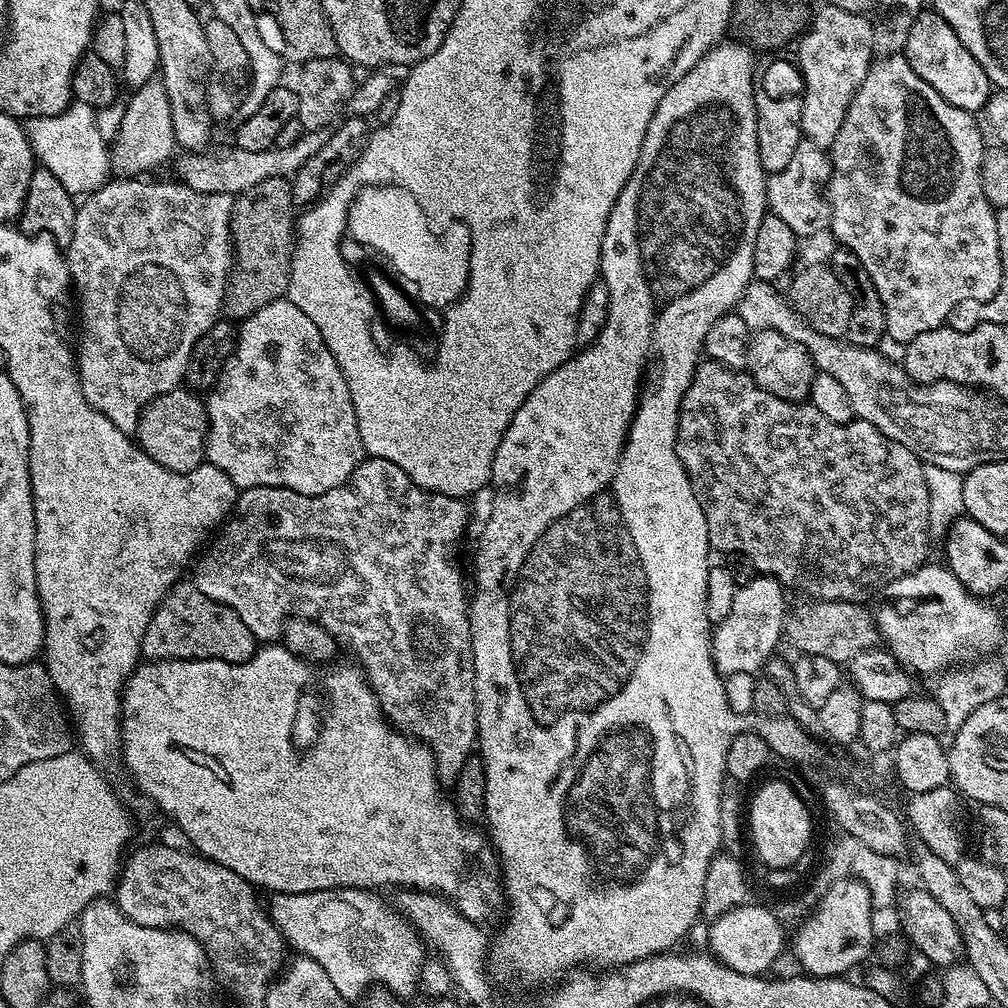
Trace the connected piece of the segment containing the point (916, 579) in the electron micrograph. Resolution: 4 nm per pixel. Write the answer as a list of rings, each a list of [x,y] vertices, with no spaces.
[[[925,562],[921,568],[890,582],[886,589],[886,596],[896,600],[893,604],[884,604],[880,609],[875,609],[876,627],[879,635],[888,645],[887,651],[893,658],[902,664],[908,672],[936,672],[943,673],[951,669],[957,663],[960,651],[967,644],[976,640],[976,648],[982,652],[986,648],[992,648],[1000,640],[1000,616],[991,608],[989,601],[984,598],[977,599],[972,593],[966,591],[962,582],[954,578],[954,574],[946,566],[936,566]]]

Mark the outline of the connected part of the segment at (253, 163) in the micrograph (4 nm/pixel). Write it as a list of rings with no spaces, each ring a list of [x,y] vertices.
[[[319,128],[316,132],[305,131],[303,135],[286,148],[270,147],[266,151],[244,151],[235,147],[233,154],[212,156],[210,152],[185,153],[176,164],[177,176],[192,190],[199,193],[230,193],[233,196],[243,195],[252,191],[259,182],[267,178],[293,177],[307,161],[318,154],[319,150],[329,141],[331,131]]]

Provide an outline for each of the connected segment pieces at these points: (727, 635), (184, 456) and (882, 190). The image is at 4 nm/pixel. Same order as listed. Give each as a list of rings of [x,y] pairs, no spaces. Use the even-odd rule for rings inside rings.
[[[757,574],[746,586],[737,588],[730,612],[724,621],[715,625],[712,632],[712,661],[721,677],[737,674],[738,671],[759,673],[777,651],[776,643],[786,632],[784,616],[786,589],[774,576]]]
[[[184,386],[154,398],[140,413],[134,440],[147,456],[158,462],[158,466],[171,472],[194,470],[206,460],[204,443],[208,440],[208,410],[205,401]]]
[[[903,54],[885,55],[883,58],[877,59],[868,66],[868,72],[862,78],[862,82],[857,86],[855,94],[852,96],[850,106],[846,110],[846,114],[842,118],[842,126],[838,126],[838,132],[834,134],[834,138],[830,141],[830,148],[832,148],[832,164],[830,160],[830,171],[826,176],[826,199],[828,202],[828,218],[830,221],[830,233],[837,241],[835,242],[841,248],[848,248],[851,250],[855,263],[860,264],[866,270],[866,274],[870,278],[870,282],[874,282],[874,290],[878,290],[878,298],[882,302],[882,310],[886,314],[886,336],[890,341],[897,340],[900,346],[907,345],[909,340],[918,338],[918,334],[926,334],[926,330],[934,330],[941,327],[947,321],[950,313],[954,309],[959,308],[961,304],[969,302],[979,302],[981,300],[989,300],[993,294],[998,290],[998,286],[1002,282],[1002,258],[998,250],[998,224],[996,222],[996,209],[993,208],[991,202],[982,194],[982,180],[980,178],[980,167],[982,166],[982,158],[984,157],[984,150],[986,141],[984,141],[985,133],[982,131],[981,125],[976,125],[977,117],[971,112],[955,108],[947,104],[942,98],[942,94],[938,94],[938,90],[934,90],[934,86],[930,86],[926,82],[922,82],[922,78],[918,78],[918,74],[914,74],[914,70],[910,66],[908,57]]]

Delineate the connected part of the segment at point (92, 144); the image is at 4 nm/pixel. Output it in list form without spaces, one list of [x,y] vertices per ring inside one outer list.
[[[73,101],[64,112],[29,119],[27,136],[35,159],[50,170],[73,196],[91,195],[107,183],[111,173],[111,151],[96,124],[96,112],[89,104]]]

